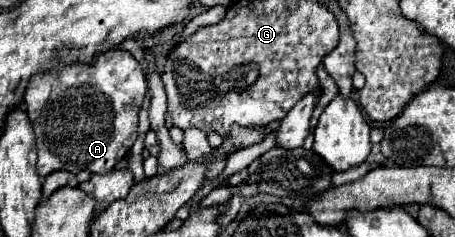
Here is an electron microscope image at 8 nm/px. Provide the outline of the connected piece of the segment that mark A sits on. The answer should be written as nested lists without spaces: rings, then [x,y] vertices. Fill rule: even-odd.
[[[111,49],[101,53],[93,65],[59,65],[57,73],[39,73],[29,81],[25,93],[27,117],[33,125],[37,139],[37,173],[47,177],[53,171],[91,171],[91,173],[109,173],[117,161],[127,157],[129,149],[137,139],[139,109],[145,99],[145,75],[141,65],[125,49]]]

